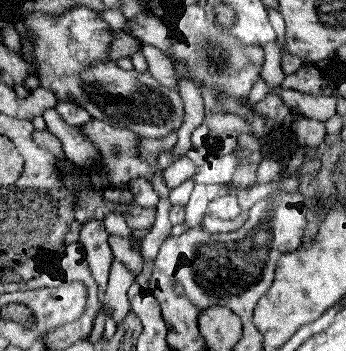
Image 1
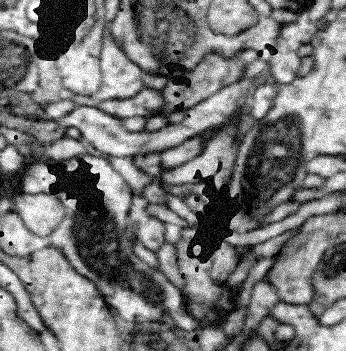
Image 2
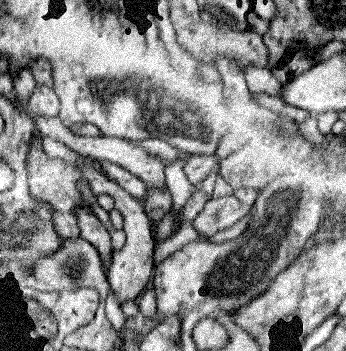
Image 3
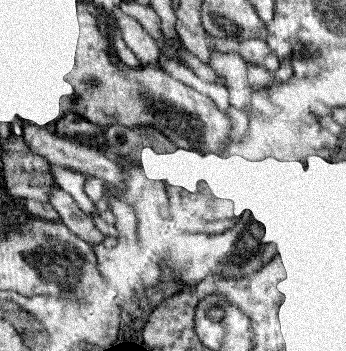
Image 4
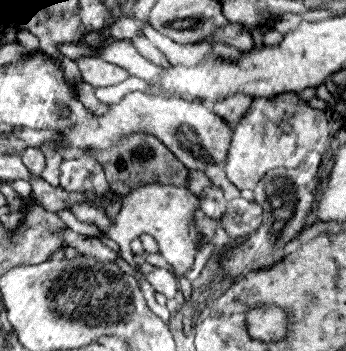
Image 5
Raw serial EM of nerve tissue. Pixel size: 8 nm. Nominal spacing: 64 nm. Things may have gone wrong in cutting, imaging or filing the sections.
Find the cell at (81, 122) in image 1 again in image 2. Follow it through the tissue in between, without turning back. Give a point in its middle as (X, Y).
(261, 99)

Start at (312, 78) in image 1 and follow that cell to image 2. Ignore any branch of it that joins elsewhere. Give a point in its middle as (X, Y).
(268, 327)

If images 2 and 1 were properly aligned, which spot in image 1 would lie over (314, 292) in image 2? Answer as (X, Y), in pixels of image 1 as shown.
(255, 34)

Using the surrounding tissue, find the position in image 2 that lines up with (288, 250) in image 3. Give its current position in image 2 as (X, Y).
(109, 287)

